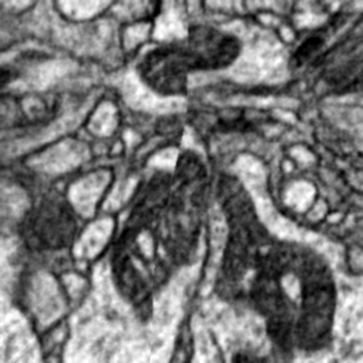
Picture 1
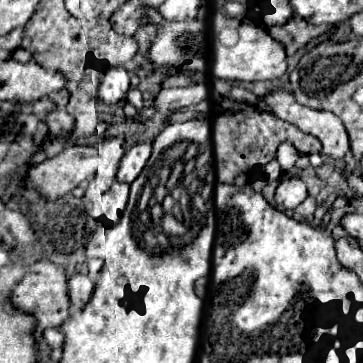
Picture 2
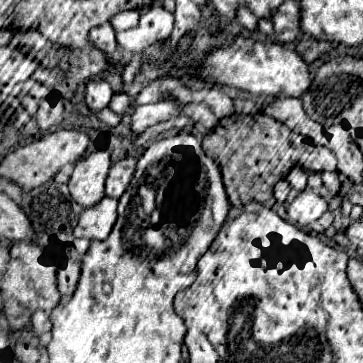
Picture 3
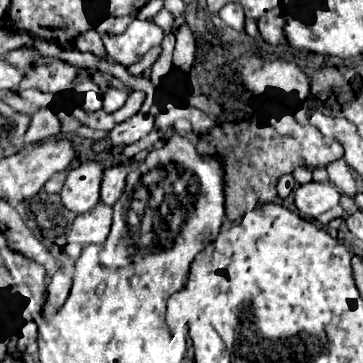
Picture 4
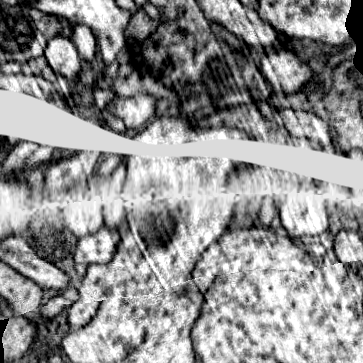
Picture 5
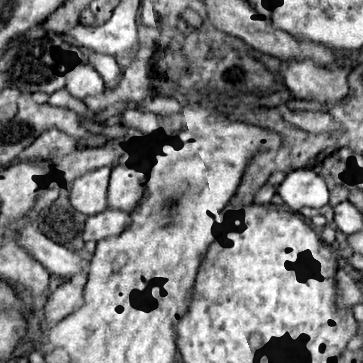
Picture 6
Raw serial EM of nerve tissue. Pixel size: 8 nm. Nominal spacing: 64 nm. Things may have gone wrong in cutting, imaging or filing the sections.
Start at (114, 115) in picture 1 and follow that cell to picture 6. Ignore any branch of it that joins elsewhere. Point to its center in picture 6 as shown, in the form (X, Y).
(83, 81)

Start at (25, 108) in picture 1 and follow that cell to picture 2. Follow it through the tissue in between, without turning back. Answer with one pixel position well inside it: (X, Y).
(60, 123)

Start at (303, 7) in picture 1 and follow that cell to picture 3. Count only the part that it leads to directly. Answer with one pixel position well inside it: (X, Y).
(287, 19)

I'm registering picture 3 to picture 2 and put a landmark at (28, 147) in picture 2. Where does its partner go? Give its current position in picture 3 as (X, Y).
(14, 131)

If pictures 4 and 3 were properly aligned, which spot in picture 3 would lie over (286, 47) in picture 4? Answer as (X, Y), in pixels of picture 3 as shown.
(293, 40)

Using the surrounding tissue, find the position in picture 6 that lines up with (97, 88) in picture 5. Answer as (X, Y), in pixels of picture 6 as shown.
(122, 110)

